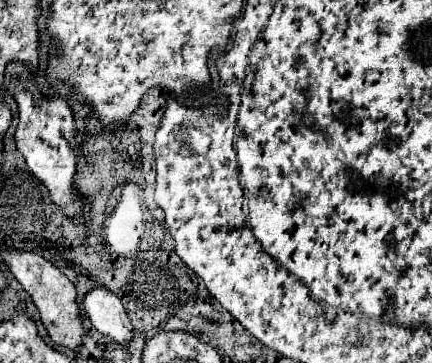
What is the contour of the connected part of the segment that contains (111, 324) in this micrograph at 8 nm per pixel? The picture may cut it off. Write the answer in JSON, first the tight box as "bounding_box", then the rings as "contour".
{"bounding_box":[83,287,133,347],"contour":[[[95,287],[85,295],[83,305],[87,317],[99,333],[123,347],[129,347],[133,339],[133,325],[127,317],[127,309],[115,293],[105,287]]]}

